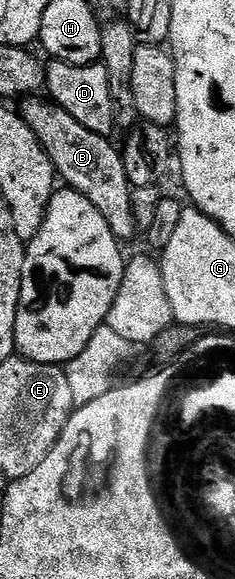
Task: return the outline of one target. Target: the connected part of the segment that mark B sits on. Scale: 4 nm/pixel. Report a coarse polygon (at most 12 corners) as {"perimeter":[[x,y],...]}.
{"perimeter":[[45,96],[24,123],[55,174],[127,243],[140,230],[121,148]]}

